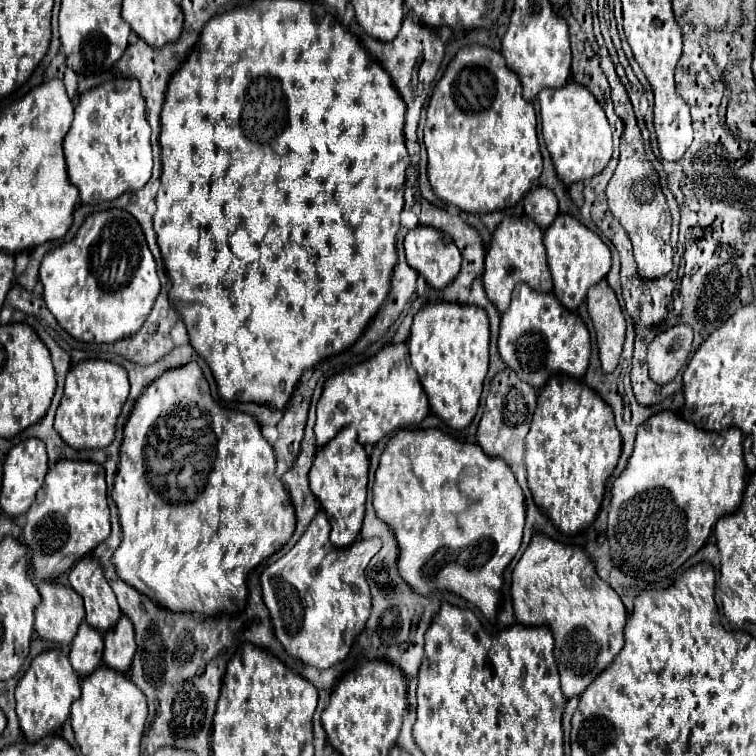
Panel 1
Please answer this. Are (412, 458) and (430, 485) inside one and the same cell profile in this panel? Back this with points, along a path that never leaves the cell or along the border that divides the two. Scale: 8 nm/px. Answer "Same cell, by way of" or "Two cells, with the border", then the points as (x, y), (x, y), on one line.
Same cell, by way of (428, 469)

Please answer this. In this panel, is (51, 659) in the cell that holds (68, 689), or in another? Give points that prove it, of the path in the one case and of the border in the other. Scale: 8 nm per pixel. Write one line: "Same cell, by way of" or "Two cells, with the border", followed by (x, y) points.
Same cell, by way of (57, 674)

